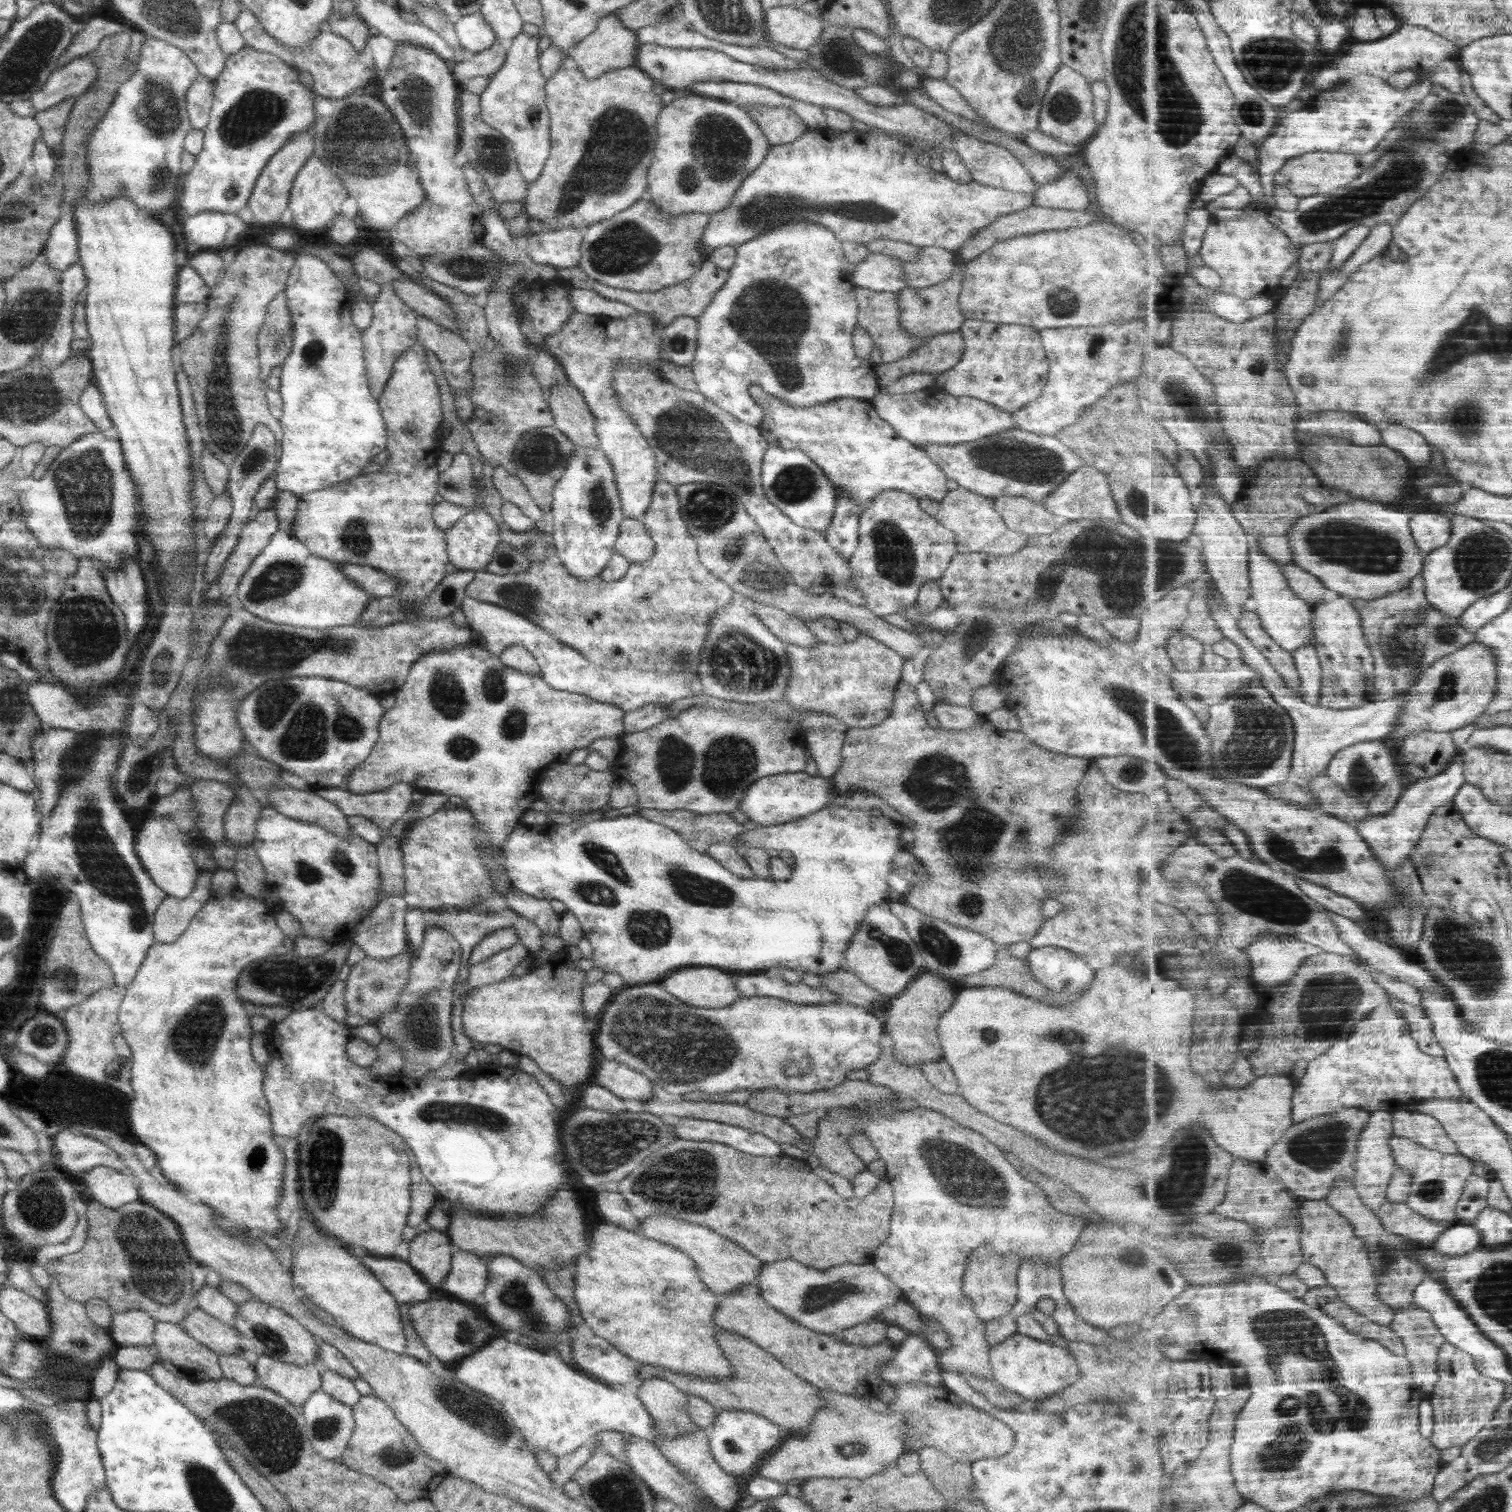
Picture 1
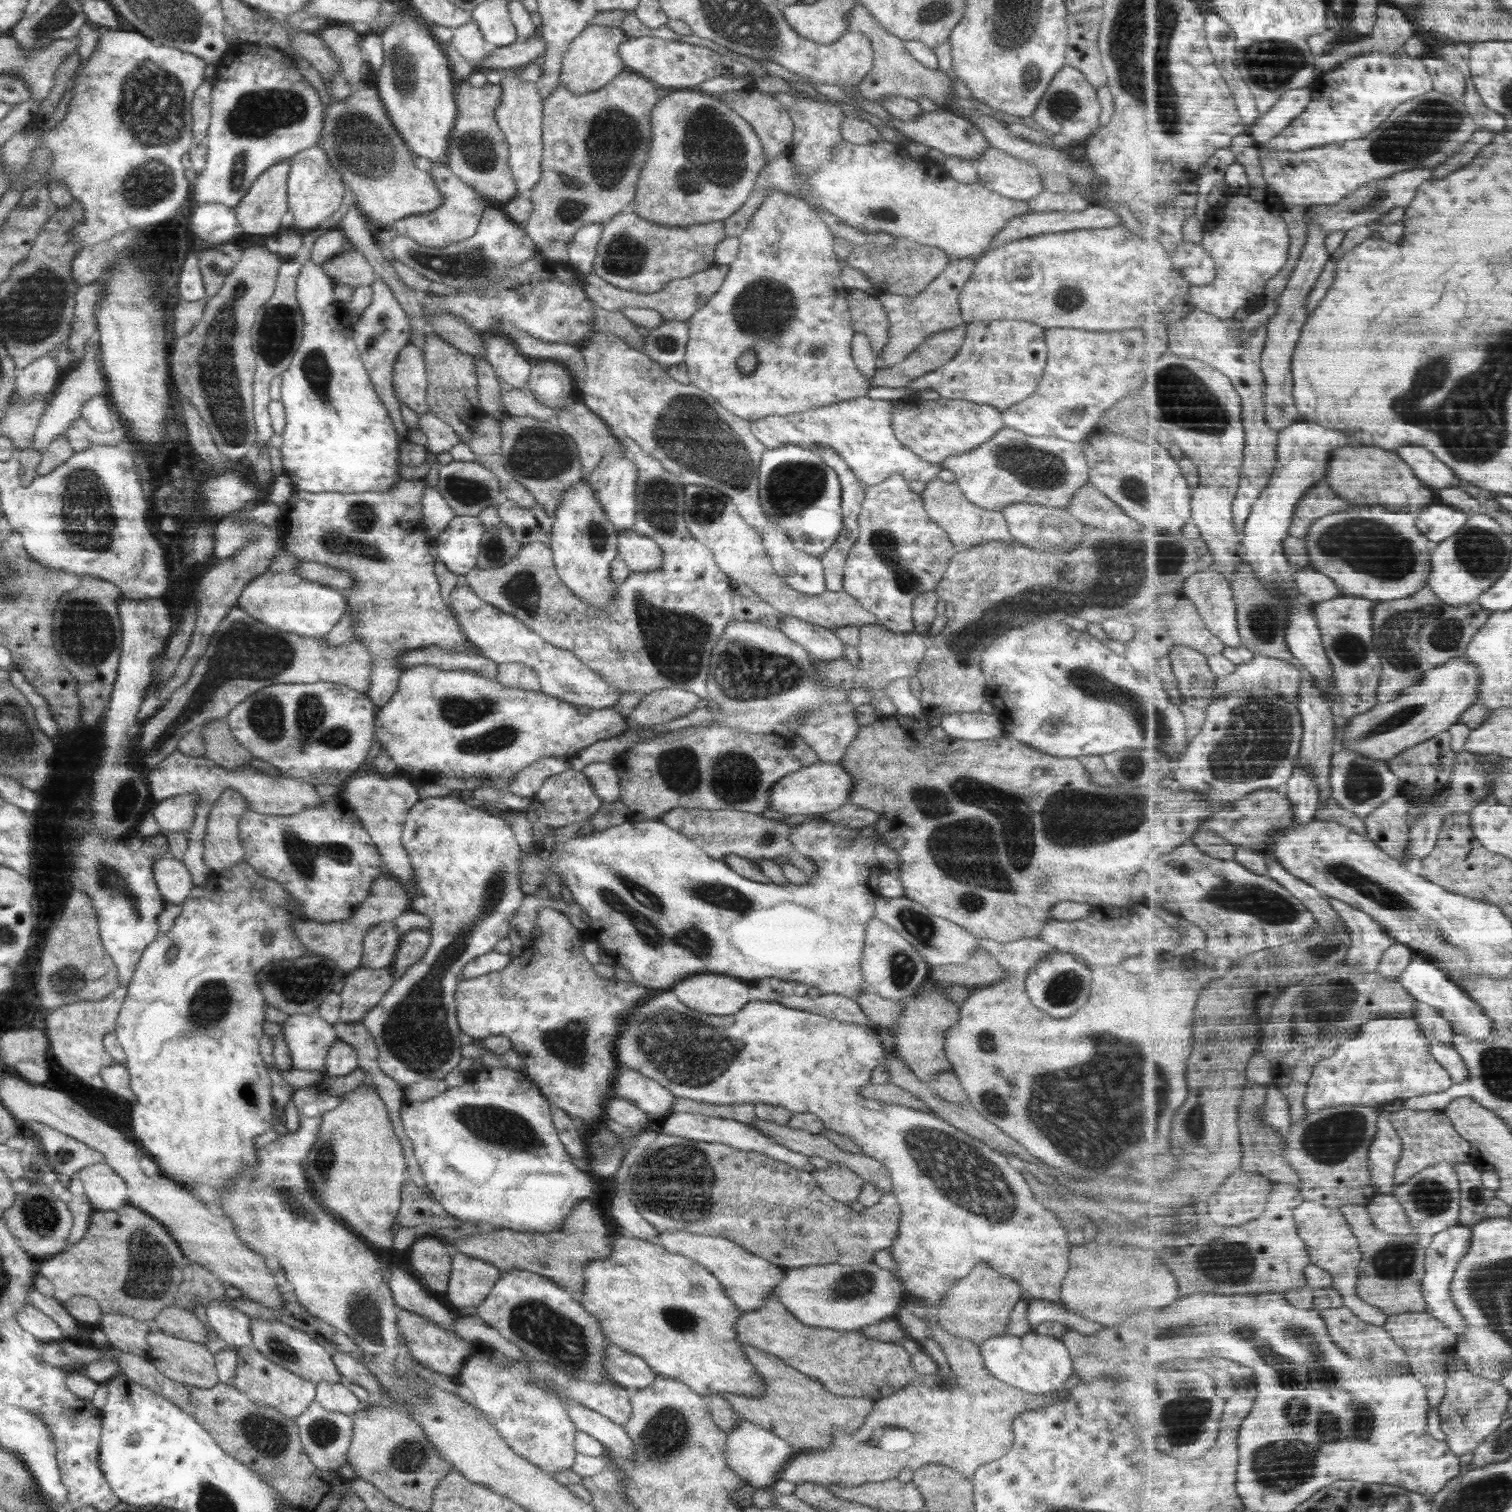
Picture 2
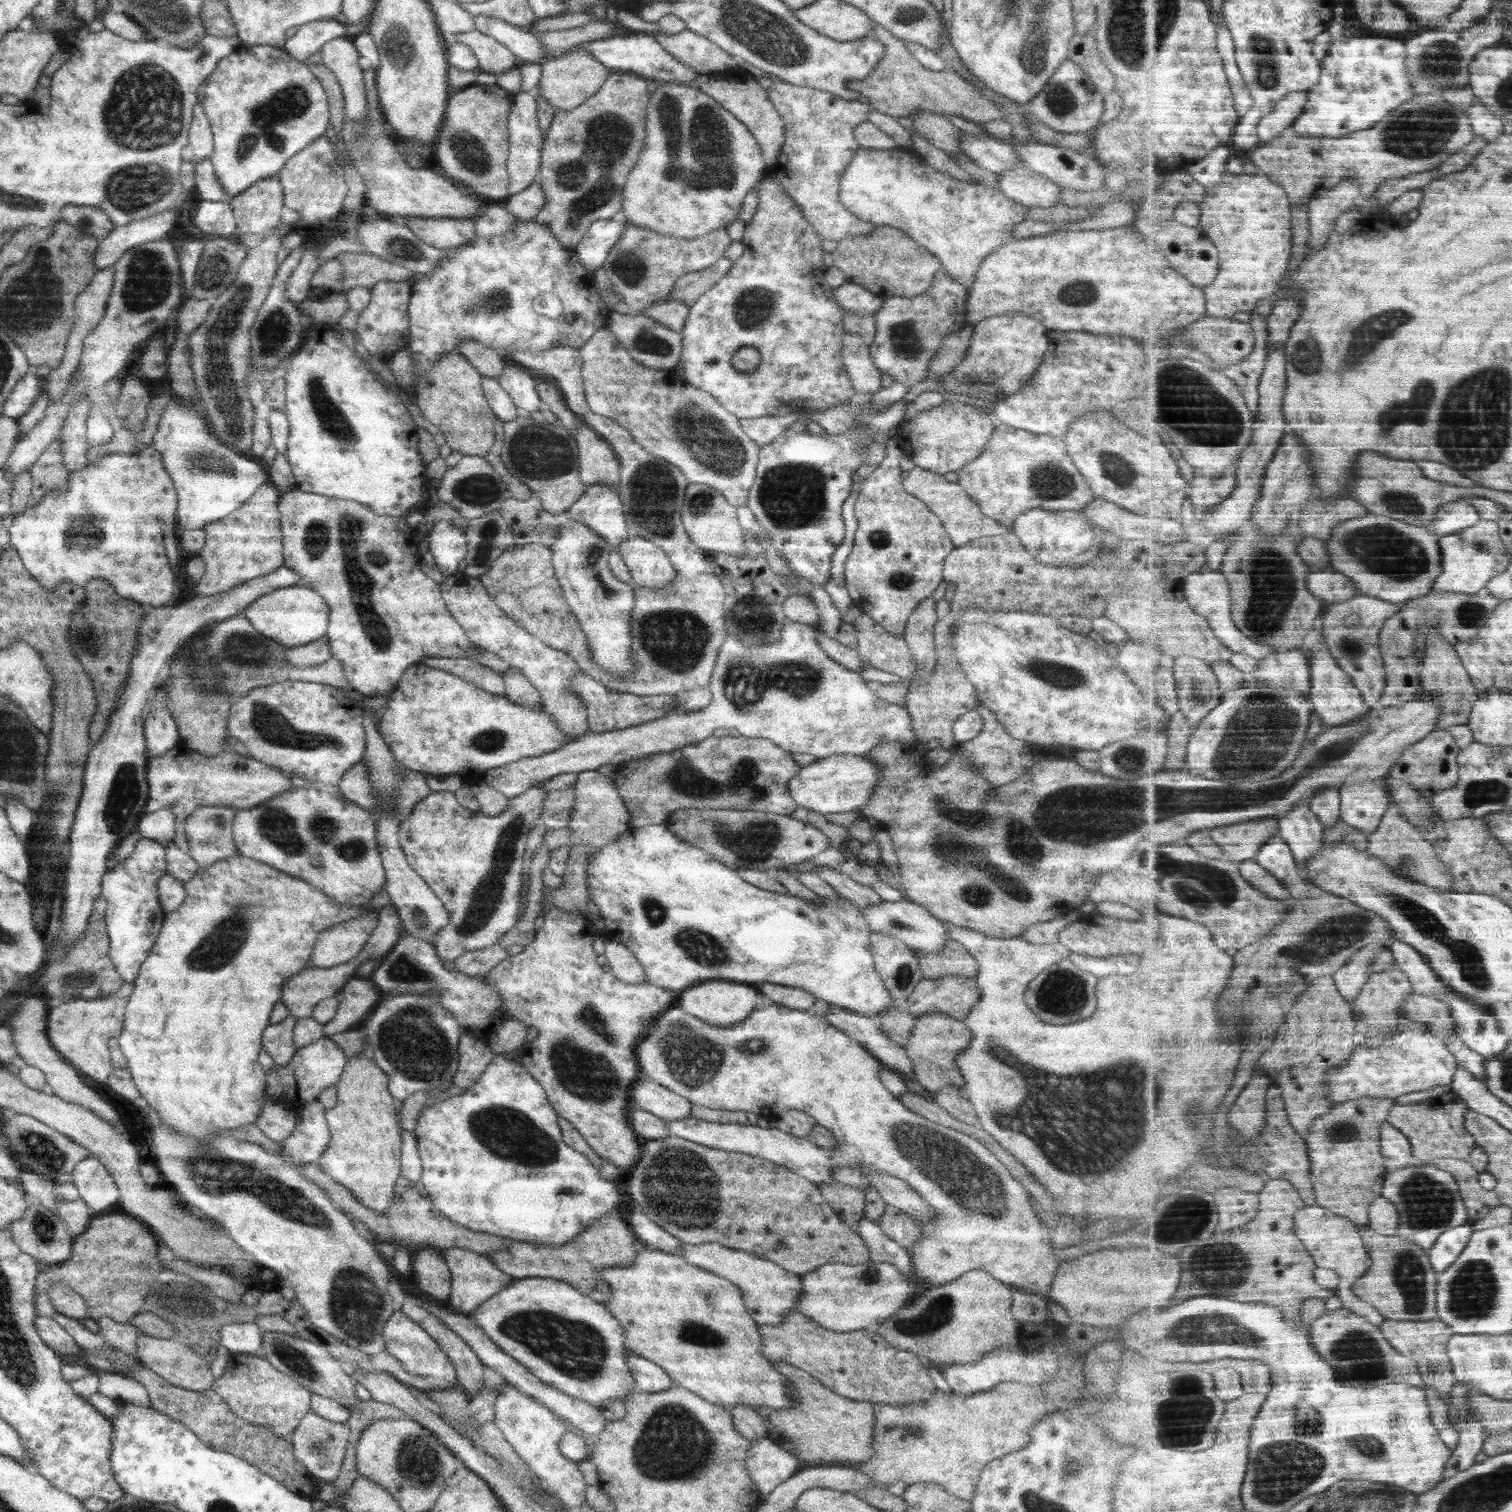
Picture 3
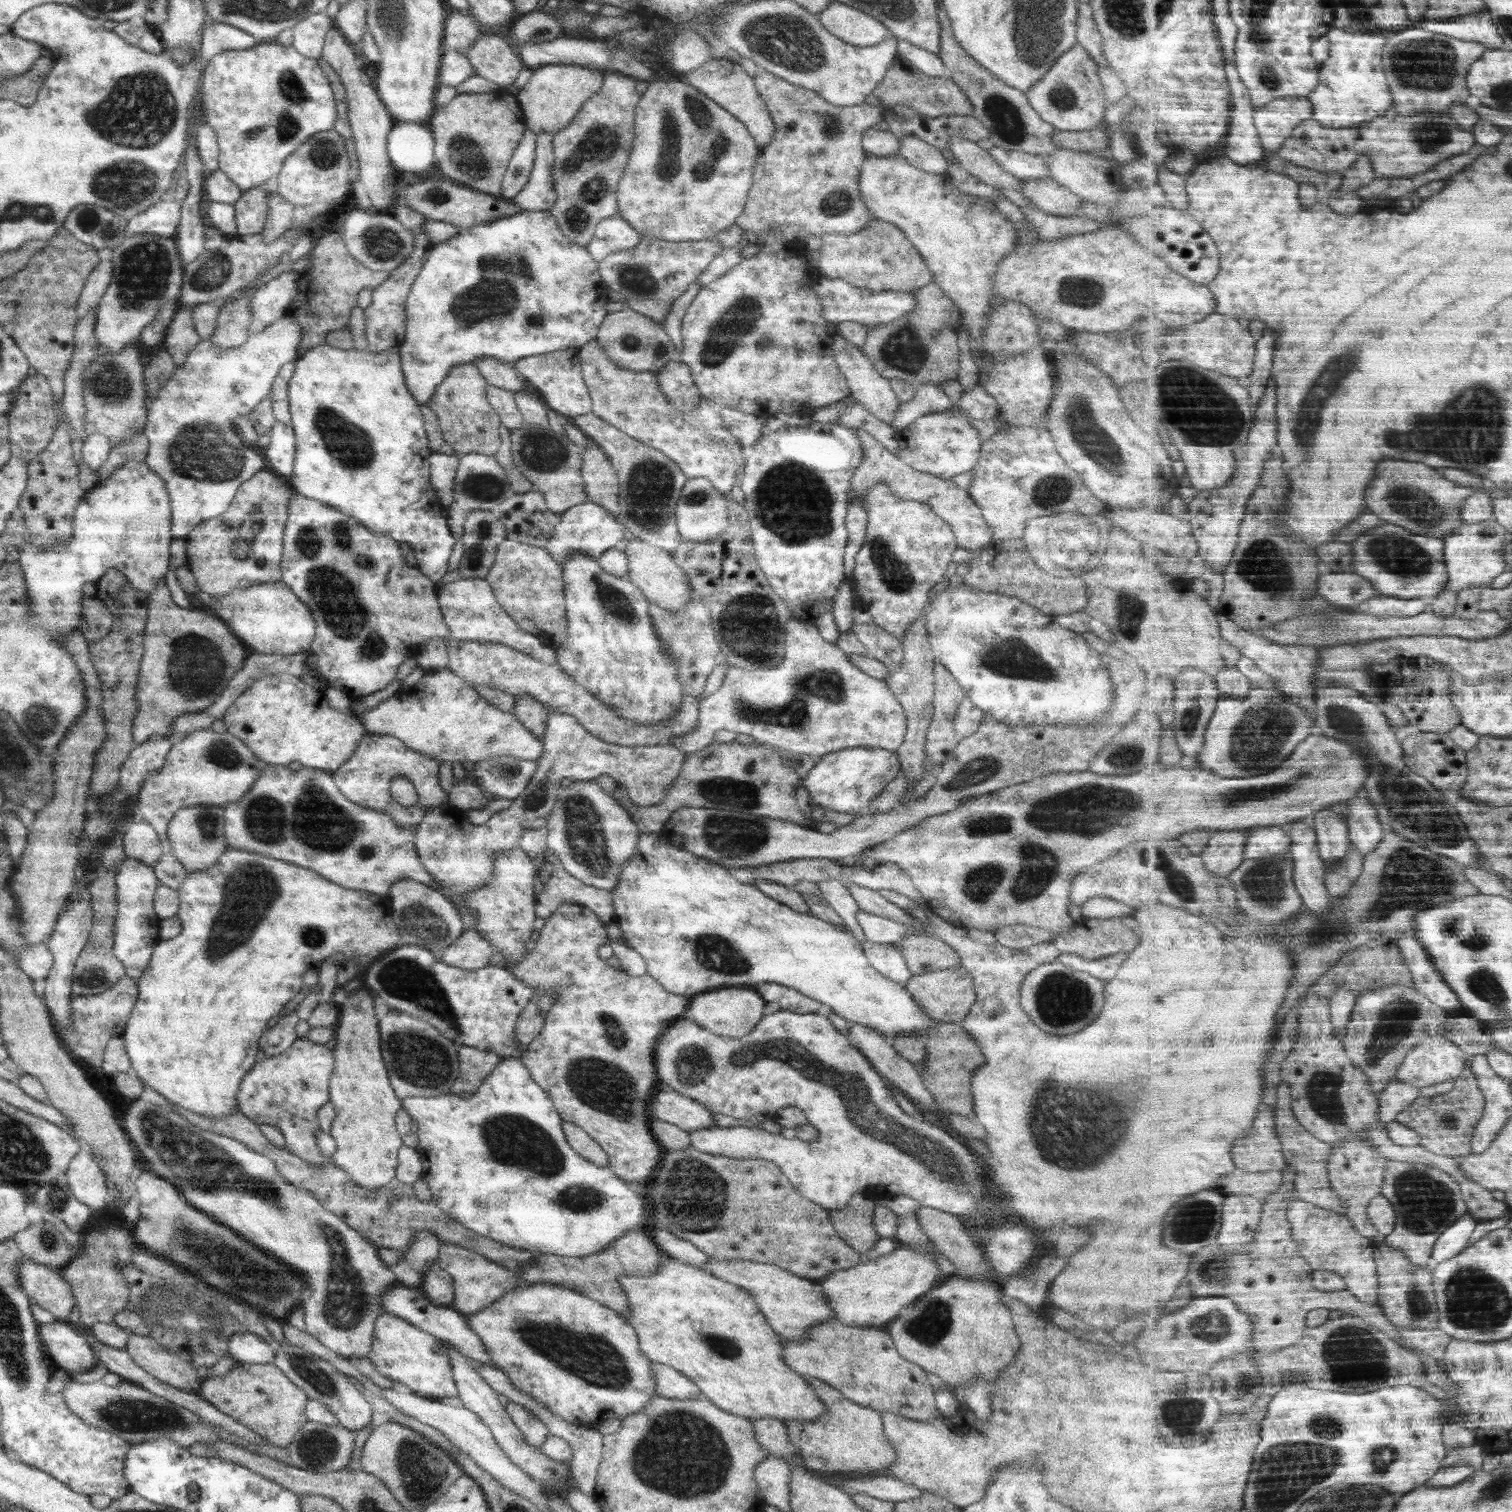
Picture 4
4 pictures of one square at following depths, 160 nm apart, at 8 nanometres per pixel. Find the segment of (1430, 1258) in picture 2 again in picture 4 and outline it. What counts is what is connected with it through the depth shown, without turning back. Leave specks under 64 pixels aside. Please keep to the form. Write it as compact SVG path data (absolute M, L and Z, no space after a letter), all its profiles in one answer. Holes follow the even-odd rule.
M1469 1213L1444 1232L1436 1243L1435 1252L1429 1264L1433 1272L1443 1262L1458 1256L1469 1247L1478 1226L1479 1220Z

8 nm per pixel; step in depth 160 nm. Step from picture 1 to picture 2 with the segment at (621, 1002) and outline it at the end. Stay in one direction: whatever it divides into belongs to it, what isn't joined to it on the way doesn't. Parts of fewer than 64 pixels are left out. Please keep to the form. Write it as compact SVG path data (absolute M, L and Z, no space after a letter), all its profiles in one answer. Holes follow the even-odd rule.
M656 991L654 995L644 999L639 1007L632 1009L632 1014L628 1014L626 1024L622 1024L620 1036L616 1040L616 1058L621 1065L626 1065L628 1068L640 1072L643 1076L654 1080L663 1088L670 1091L675 1097L691 1098L698 1102L708 1104L744 1104L744 1103L759 1103L776 1105L777 1107L787 1108L790 1113L811 1112L818 1116L823 1122L825 1129L833 1130L841 1135L849 1136L862 1154L870 1156L872 1159L879 1160L889 1170L893 1180L893 1190L899 1205L901 1206L901 1217L899 1222L899 1231L897 1237L893 1240L892 1246L889 1249L893 1260L897 1262L897 1270L899 1276L896 1276L901 1283L905 1298L908 1297L918 1299L922 1304L932 1308L939 1308L943 1298L946 1297L946 1291L954 1282L968 1276L968 1273L978 1263L989 1264L996 1272L1001 1275L1013 1278L1019 1285L1022 1291L1028 1292L1032 1299L1044 1299L1047 1301L1061 1300L1061 1282L1066 1276L1066 1270L1069 1269L1068 1256L1070 1254L1070 1242L1066 1238L1066 1232L1062 1228L1062 1224L1058 1222L1058 1218L1046 1210L1044 1206L1040 1206L1032 1194L1032 1190L1028 1188L1028 1183L1020 1172L1016 1172L1008 1163L1008 1158L998 1153L995 1149L988 1145L968 1136L968 1133L962 1132L958 1128L954 1128L951 1124L944 1122L942 1119L921 1110L914 1110L897 1104L882 1103L878 1100L870 1100L862 1096L859 1092L864 1086L870 1086L872 1069L878 1064L882 1064L885 1059L885 1049L882 1048L881 1041L877 1029L868 1028L862 1024L850 1024L840 1020L832 1020L826 1016L820 1016L812 1012L802 1012L798 1009L788 1008L783 1004L776 1002L767 1002L764 1000L748 1001L740 1012L732 1016L710 1016L702 1012L696 1012L688 1008L683 1002L678 1000L675 994L670 992ZM1002 1172L1004 1172L1004 1182L1002 1182ZM968 1198L972 1198L972 1210L966 1208L964 1204L970 1206ZM960 1200L964 1200L964 1204L960 1204ZM984 1202L984 1204L982 1204Z

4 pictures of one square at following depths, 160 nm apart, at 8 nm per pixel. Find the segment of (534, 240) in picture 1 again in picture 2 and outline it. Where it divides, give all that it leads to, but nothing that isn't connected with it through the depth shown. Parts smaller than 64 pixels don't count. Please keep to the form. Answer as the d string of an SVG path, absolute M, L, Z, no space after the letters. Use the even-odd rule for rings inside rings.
M588 223L581 226L568 243L567 262L583 274L593 272L593 262L596 258L596 245L600 242L602 223Z

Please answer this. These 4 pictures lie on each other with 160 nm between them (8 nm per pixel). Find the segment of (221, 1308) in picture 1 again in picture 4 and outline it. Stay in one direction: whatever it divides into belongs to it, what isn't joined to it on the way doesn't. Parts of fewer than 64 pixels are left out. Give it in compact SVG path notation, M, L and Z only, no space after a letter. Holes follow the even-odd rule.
M248 1331L233 1334L224 1347L227 1355L236 1361L264 1364L275 1359L272 1347L263 1338Z

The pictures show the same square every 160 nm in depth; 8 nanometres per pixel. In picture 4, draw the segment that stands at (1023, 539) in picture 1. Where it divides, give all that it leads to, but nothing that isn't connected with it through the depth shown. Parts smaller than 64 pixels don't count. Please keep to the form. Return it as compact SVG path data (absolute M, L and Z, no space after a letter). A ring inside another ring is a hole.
M854 428L854 430L860 437L864 457L854 471L851 480L849 504L856 501L863 508L867 490L878 483L886 483L891 493L899 499L917 500L921 504L929 504L932 512L950 525L957 546L970 551L974 558L980 558L980 552L986 550L988 544L993 542L992 532L981 515L981 508L970 498L968 491L958 487L952 479L943 479L927 472L918 472L888 451L868 432L859 428Z

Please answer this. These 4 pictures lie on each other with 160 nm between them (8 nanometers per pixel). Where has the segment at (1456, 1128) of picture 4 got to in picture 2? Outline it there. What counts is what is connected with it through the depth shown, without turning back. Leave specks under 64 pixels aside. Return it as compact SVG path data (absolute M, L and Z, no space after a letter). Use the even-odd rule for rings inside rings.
M1404 1108L1400 1112L1391 1113L1391 1120L1399 1129L1400 1136L1403 1137L1404 1156L1399 1165L1399 1170L1395 1176L1395 1186L1402 1186L1402 1183L1408 1182L1416 1174L1420 1174L1429 1166L1440 1162L1470 1163L1470 1150L1472 1142L1462 1136L1452 1119L1447 1115L1444 1109L1432 1110L1412 1110Z

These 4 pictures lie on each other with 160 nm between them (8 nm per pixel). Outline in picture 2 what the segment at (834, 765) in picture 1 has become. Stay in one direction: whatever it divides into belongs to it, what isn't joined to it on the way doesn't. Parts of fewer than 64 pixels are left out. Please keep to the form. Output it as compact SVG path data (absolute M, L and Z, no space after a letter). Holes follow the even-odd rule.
M736 619L725 626L724 634L720 637L720 640L718 640L716 644L716 648L712 651L711 659L709 660L710 672L708 672L707 676L707 691L709 692L709 698L714 700L714 702L716 702L716 704L718 704L721 708L723 714L725 715L725 722L754 734L773 734L778 735L779 737L786 737L790 740L795 737L800 737L810 746L810 748L812 748L812 750L814 750L814 752L816 752L819 762L836 764L841 761L841 757L844 756L847 746L855 739L859 728L862 726L856 723L856 717L854 715L854 710L856 708L846 701L846 697L850 694L850 689L843 688L842 684L838 687L838 684L834 685L834 683L833 686L820 683L820 679L818 679L818 666L816 664L818 659L808 654L808 651L803 646L800 646L793 640L790 640L790 638L788 638L779 628L775 629L765 627L764 624L749 623L748 621L740 622ZM792 719L796 719L799 722L797 732L793 732L793 730L787 726Z

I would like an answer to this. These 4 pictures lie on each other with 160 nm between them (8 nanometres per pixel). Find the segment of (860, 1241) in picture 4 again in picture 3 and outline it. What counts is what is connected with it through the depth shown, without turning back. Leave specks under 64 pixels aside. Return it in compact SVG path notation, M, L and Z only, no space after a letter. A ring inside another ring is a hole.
M828 1181L820 1186L823 1200L852 1229L857 1232L861 1218L865 1216L865 1191L840 1183Z

